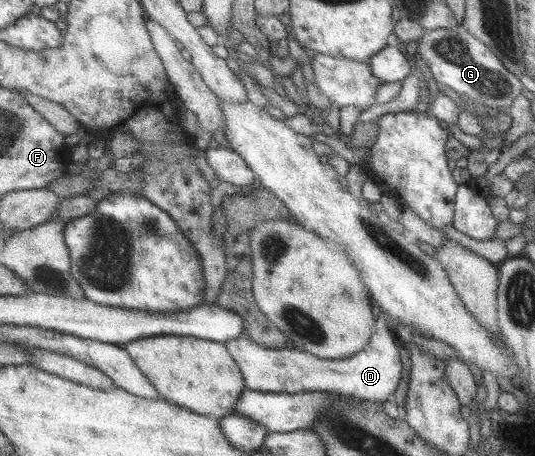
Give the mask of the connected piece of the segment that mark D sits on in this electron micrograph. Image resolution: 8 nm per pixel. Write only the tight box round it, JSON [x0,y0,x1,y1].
[226,313,403,402]

